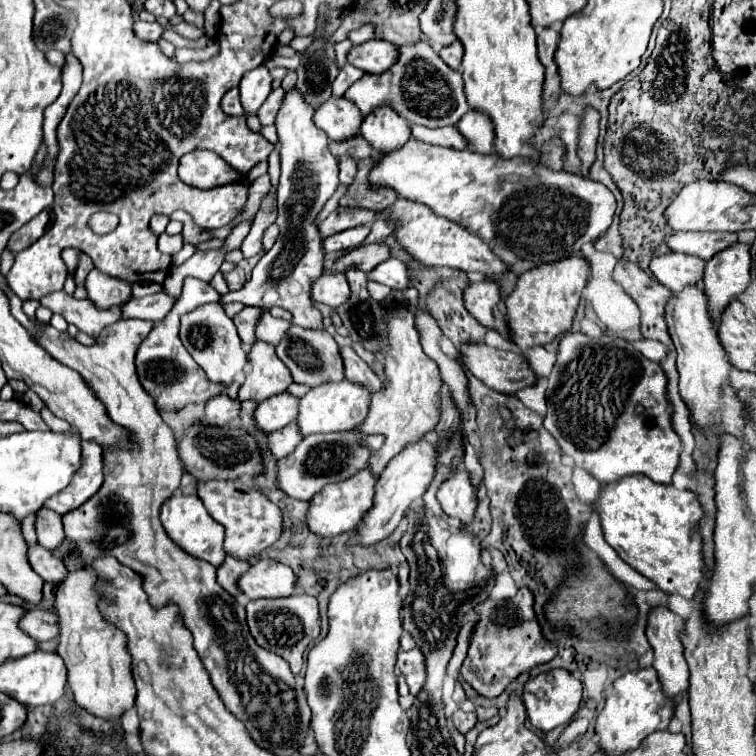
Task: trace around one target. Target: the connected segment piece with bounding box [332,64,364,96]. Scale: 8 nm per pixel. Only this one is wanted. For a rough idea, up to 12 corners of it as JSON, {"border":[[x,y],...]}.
{"border":[[352,64],[340,68],[334,80],[332,94],[344,96],[344,92],[364,76],[362,70]]}

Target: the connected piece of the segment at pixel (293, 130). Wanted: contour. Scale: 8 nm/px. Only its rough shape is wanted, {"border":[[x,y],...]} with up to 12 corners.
{"border":[[298,88],[276,114],[280,236],[220,304],[286,308],[324,330],[310,298],[324,250],[312,224],[338,160]]}

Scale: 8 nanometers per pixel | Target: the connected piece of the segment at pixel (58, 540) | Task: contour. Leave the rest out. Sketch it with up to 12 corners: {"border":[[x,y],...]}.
{"border":[[42,508],[38,544],[54,552],[64,542],[62,516]]}

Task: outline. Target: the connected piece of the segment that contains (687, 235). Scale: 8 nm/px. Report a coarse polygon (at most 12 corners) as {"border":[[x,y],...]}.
{"border":[[672,232],[666,246],[708,262],[732,232]]}

